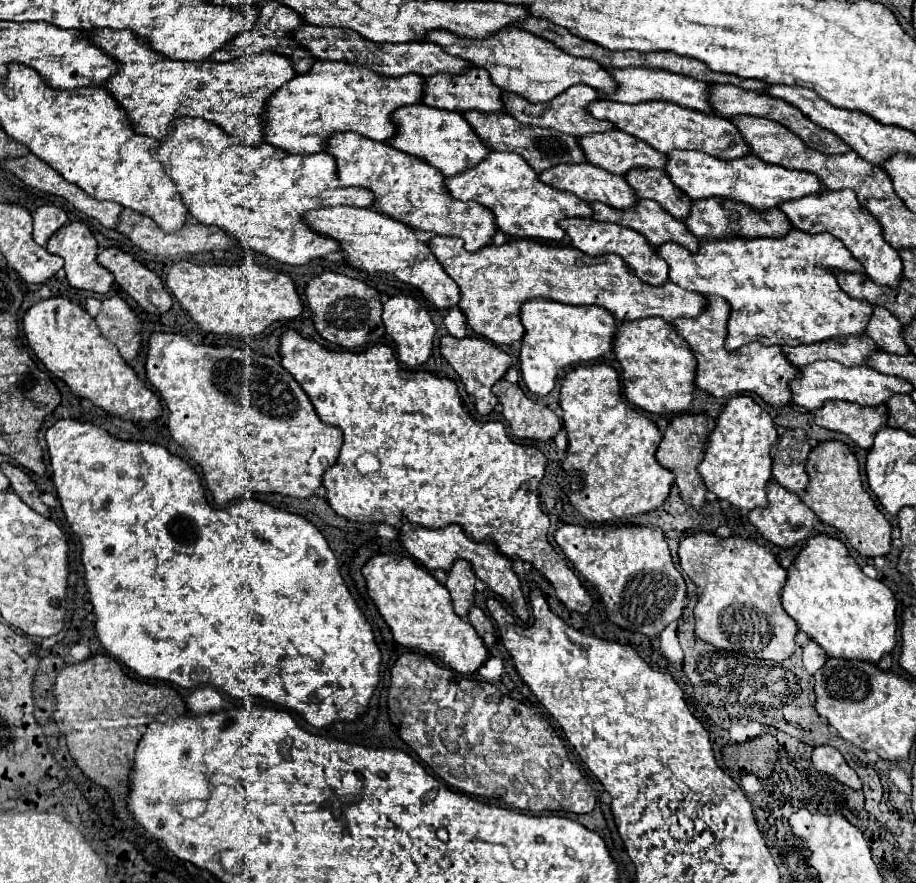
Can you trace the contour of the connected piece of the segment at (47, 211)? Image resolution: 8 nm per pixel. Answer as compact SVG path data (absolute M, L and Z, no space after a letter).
M54 205L38 207L32 213L32 217L34 217L34 241L38 245L46 245L50 235L54 231L58 231L68 221L66 213L60 207L54 207Z

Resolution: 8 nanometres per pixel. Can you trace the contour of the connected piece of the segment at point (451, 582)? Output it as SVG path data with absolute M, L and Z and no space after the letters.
M458 559L452 569L448 571L448 581L446 587L452 595L452 603L454 603L454 611L460 617L468 615L468 609L474 603L474 583L476 583L476 575L472 573L472 567L468 561Z

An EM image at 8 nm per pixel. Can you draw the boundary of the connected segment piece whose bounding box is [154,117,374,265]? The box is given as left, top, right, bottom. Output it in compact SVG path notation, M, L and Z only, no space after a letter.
M180 117L172 129L168 129L168 139L162 147L154 151L154 157L162 163L168 177L176 183L188 211L194 219L204 225L216 225L226 233L240 239L240 243L252 251L264 253L276 261L288 265L304 265L316 257L340 251L340 243L332 237L316 233L304 219L308 211L352 205L352 207L372 207L374 195L368 189L340 189L336 159L330 153L320 155L292 155L280 147L262 143L260 147L246 147L238 139L228 137L220 127L194 117Z

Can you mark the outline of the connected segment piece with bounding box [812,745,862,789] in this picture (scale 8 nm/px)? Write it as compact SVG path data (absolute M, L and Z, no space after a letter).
M830 745L814 747L812 763L814 763L814 767L816 767L818 771L836 777L840 783L844 783L844 785L848 785L848 787L852 787L852 789L860 789L860 787L862 787L862 783L860 783L856 771L850 769L848 763L844 761L844 757L840 755L840 751L836 751L836 749L830 747Z

